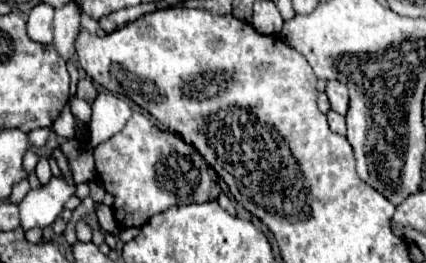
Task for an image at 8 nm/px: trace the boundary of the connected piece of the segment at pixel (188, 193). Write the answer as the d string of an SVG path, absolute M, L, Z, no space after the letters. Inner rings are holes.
M132 112L122 132L94 148L96 174L106 192L114 196L114 218L120 226L142 226L150 216L164 212L174 204L206 202L218 196L218 174L212 166L186 144L180 136L158 128L142 112Z

